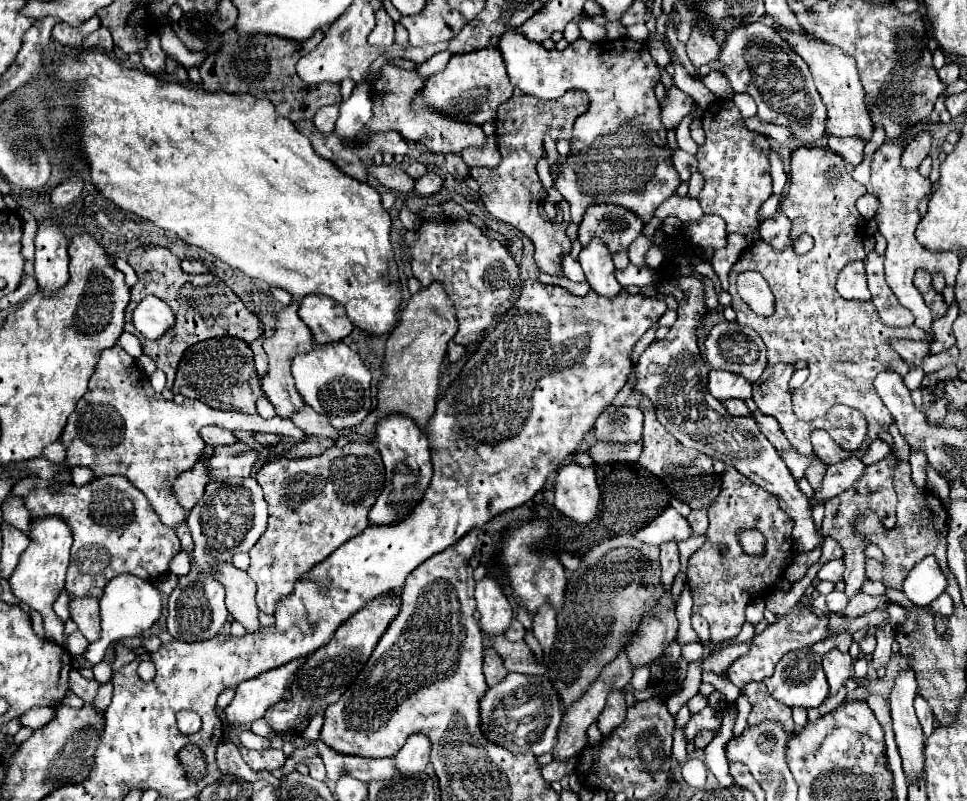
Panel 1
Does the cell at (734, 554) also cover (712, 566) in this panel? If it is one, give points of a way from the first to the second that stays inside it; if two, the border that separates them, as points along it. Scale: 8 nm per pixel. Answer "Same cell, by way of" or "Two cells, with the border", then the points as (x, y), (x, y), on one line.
Same cell, by way of (726, 566)

